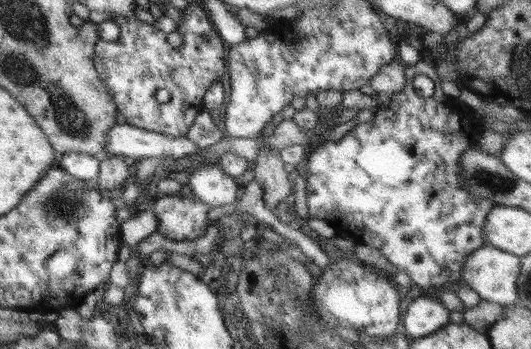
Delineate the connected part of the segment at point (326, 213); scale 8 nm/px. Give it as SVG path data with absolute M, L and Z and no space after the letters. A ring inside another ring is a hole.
M422 61L406 67L406 85L402 93L411 93L411 101L406 102L406 113L413 113L413 121L411 115L401 119L395 117L397 113L381 107L375 112L375 119L355 126L337 143L329 140L322 146L311 145L306 159L309 219L323 219L333 225L337 233L344 232L375 247L389 263L409 275L414 289L419 292L433 287L452 289L460 284L463 263L467 255L486 244L483 223L498 206L461 188L461 157L465 151L480 150L484 128L480 116L472 114L470 107L451 95L445 95L443 77L438 76L437 68ZM417 75L426 75L435 82L435 93L431 98L425 99L415 92L413 80Z

